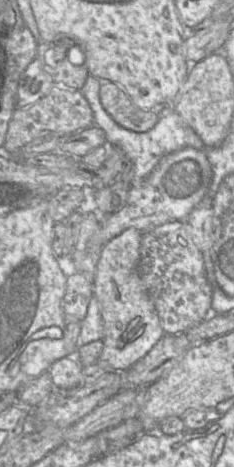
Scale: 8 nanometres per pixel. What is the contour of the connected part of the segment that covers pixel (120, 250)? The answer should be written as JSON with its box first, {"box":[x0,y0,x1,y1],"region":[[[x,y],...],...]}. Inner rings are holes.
{"box":[93,228,165,371],"region":[[[127,228],[107,242],[93,276],[93,295],[99,302],[104,323],[103,349],[96,363],[107,371],[128,370],[165,335],[138,271],[142,234],[136,228]]]}

